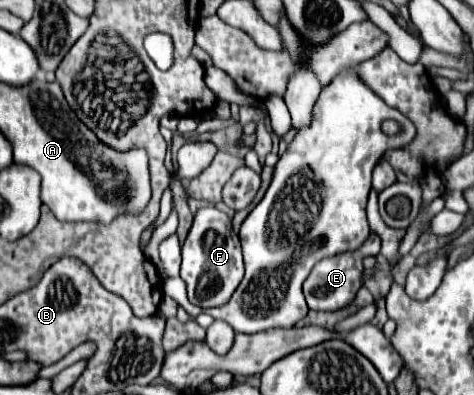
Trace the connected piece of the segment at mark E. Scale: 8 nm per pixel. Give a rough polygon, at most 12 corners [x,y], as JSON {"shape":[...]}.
{"shape":[[370,234],[354,252],[320,260],[304,280],[310,310],[354,302],[362,260],[380,252]]}

